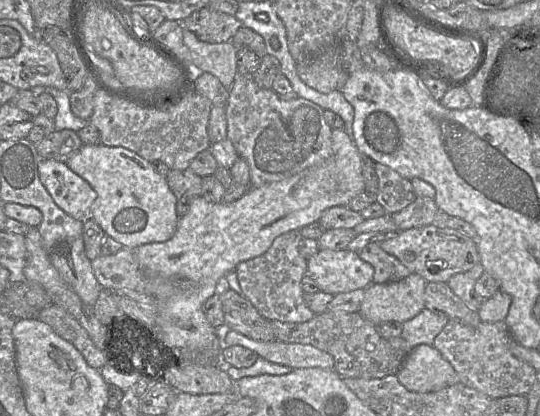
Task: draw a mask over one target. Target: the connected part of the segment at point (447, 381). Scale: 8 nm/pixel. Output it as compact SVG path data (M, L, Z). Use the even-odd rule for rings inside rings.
M425 344L410 350L396 376L407 390L416 393L436 392L460 382L441 353Z

